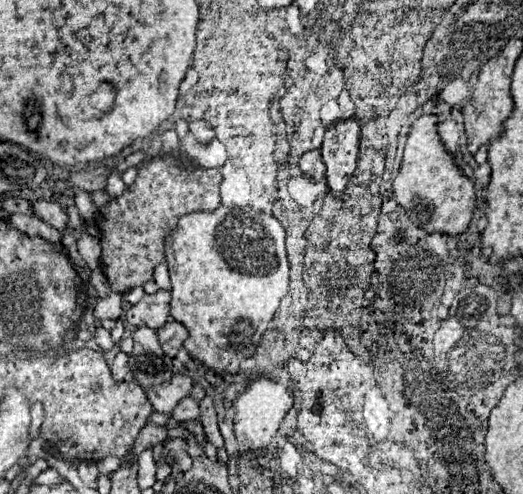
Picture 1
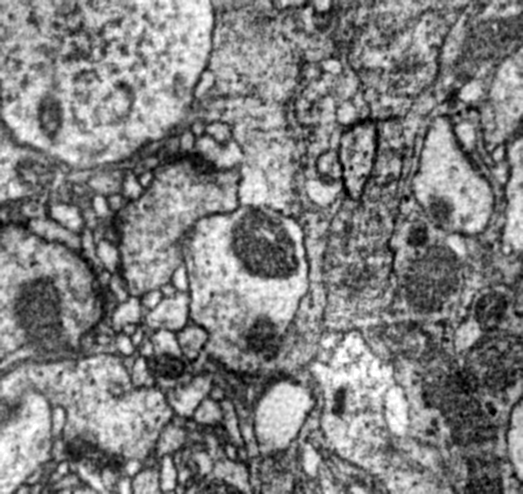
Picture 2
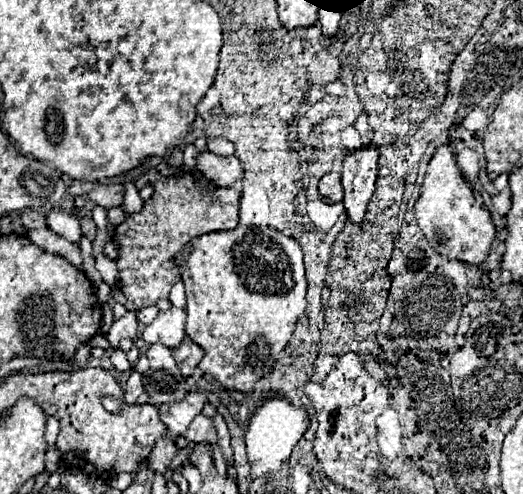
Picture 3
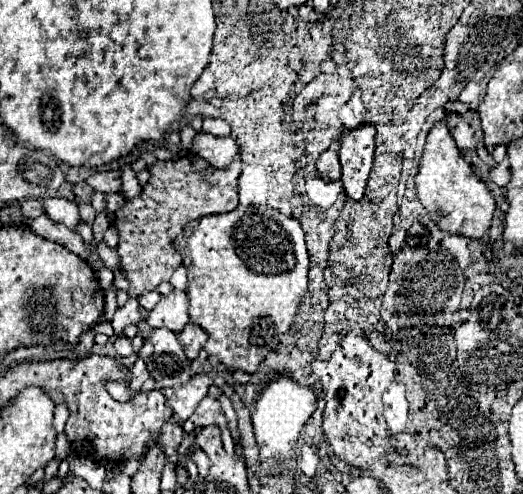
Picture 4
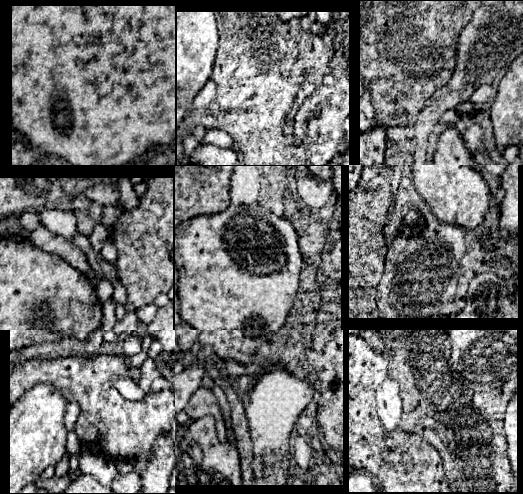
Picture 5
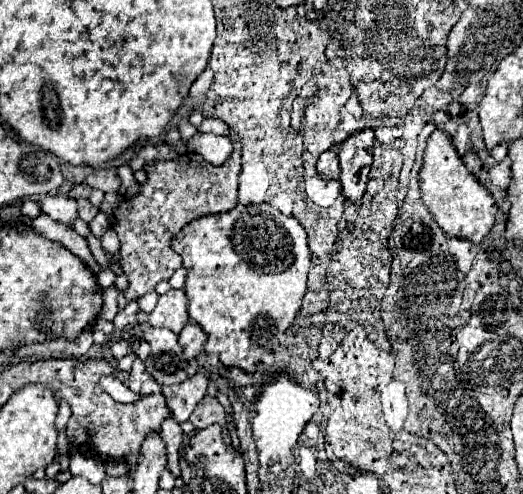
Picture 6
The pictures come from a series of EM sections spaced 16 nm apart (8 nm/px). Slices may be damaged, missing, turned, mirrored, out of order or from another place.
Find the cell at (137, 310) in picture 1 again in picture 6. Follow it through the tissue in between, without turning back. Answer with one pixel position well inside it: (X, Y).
(171, 312)

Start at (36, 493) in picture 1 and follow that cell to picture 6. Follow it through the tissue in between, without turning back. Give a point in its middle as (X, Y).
(78, 491)

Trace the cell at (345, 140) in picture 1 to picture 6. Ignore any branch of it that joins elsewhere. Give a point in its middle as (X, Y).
(356, 156)

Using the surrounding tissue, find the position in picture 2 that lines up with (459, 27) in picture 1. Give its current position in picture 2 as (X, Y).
(474, 26)

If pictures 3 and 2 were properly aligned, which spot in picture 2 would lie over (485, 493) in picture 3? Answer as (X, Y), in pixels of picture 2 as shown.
(494, 465)

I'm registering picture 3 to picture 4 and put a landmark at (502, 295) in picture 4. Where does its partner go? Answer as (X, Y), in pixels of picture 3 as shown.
(499, 323)

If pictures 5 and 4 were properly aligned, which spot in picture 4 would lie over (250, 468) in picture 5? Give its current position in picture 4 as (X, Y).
(256, 477)

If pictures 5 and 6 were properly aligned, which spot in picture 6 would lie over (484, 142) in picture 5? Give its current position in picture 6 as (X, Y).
(473, 141)

